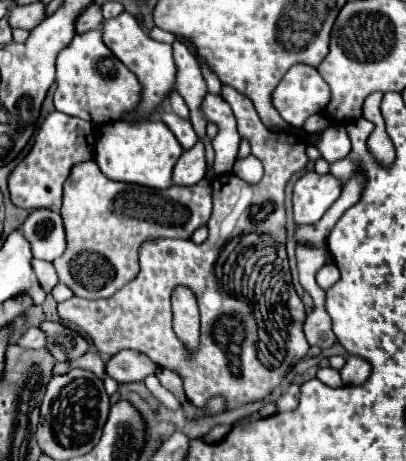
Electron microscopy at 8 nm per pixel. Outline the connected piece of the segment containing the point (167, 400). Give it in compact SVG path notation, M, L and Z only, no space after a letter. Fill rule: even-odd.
M156 376L146 378L144 384L146 384L146 388L154 394L154 398L156 398L162 406L166 406L168 410L178 410L178 408L180 408L180 402L174 398L174 394L170 394L170 392L168 392L160 382L158 382Z

